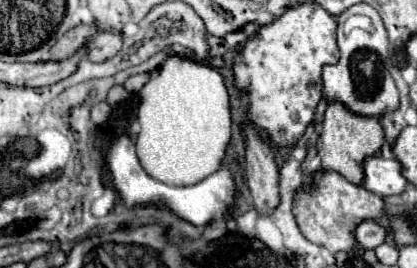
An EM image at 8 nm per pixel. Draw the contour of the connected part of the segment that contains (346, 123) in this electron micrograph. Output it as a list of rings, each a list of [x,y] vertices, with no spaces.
[[[339,103],[327,105],[325,119],[323,119],[321,133],[319,133],[319,143],[317,143],[323,171],[337,171],[349,183],[361,185],[365,179],[365,175],[363,175],[365,159],[379,153],[383,143],[385,143],[385,135],[383,135],[381,123],[377,119],[363,119],[359,115],[351,115],[351,111],[343,111],[343,107],[339,107]]]

